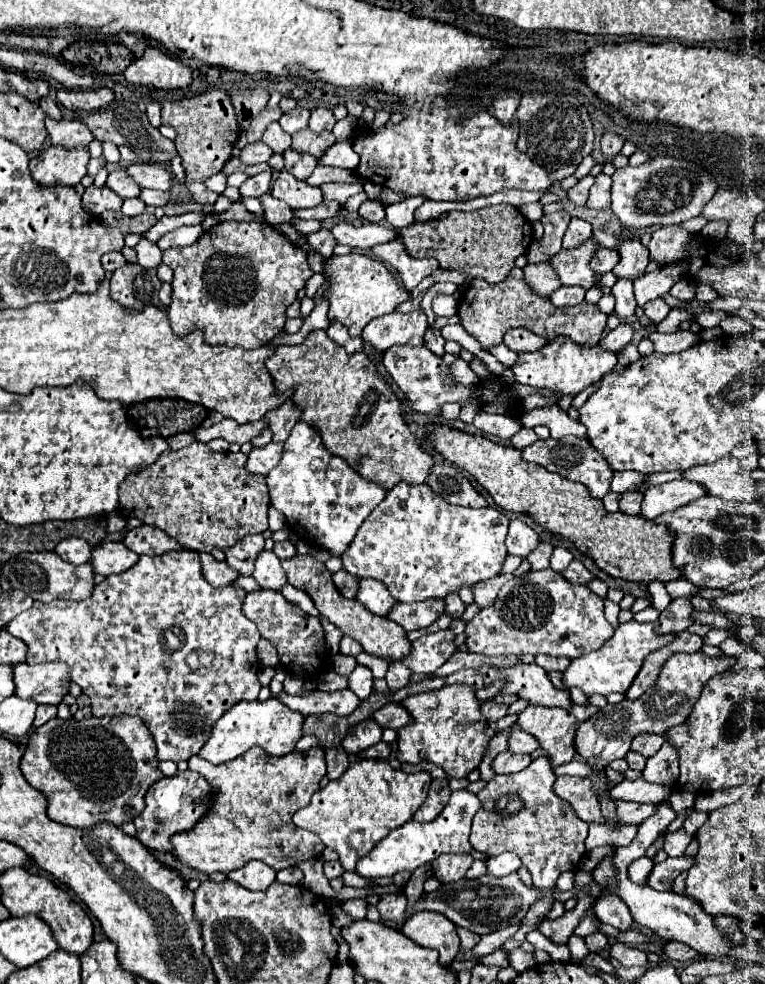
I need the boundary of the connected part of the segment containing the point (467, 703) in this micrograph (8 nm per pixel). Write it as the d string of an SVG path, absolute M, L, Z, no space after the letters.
M445 685L437 691L427 691L419 695L411 695L401 701L409 713L413 715L413 723L403 727L399 735L399 751L397 759L401 763L421 763L431 761L439 765L449 779L463 779L473 769L477 769L489 739L495 735L493 729L481 719L479 699L475 697L475 689L469 685Z

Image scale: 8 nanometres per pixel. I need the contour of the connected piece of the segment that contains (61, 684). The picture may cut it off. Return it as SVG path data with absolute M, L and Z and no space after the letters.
M17 663L13 667L15 695L35 703L59 705L69 689L69 667L65 663Z

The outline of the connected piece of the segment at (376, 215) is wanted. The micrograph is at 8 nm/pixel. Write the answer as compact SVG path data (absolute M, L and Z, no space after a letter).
M365 201L361 207L359 207L359 217L365 219L365 221L371 221L371 223L379 223L383 217L385 217L385 211L383 211L383 205L379 201Z

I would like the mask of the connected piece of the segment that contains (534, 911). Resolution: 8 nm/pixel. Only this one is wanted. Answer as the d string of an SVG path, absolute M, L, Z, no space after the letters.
M539 757L529 763L523 771L513 775L495 775L479 793L483 807L473 817L471 827L471 845L475 851L485 851L487 855L499 855L503 851L513 851L519 855L523 865L529 869L533 877L533 885L539 891L539 901L533 903L527 915L521 921L521 929L505 941L503 949L517 949L529 931L539 929L539 925L547 919L547 913L553 905L553 889L561 873L577 869L585 855L585 837L587 825L585 821L573 815L573 809L557 799L553 793L555 773L547 757Z

